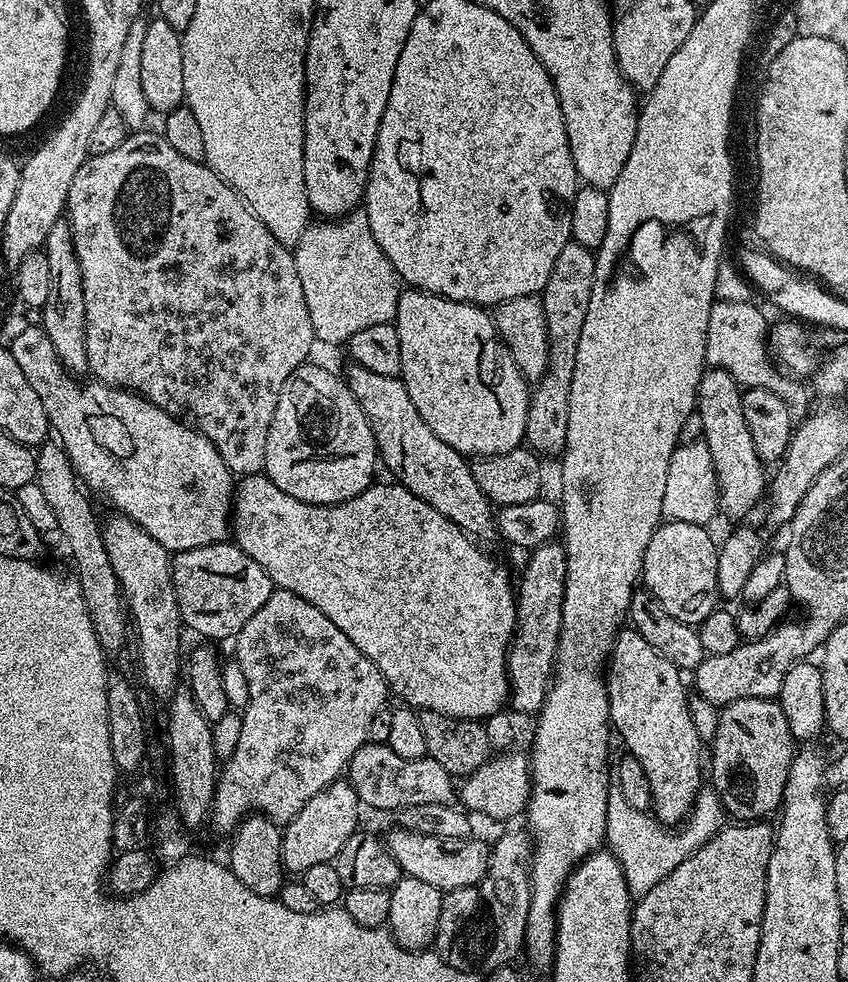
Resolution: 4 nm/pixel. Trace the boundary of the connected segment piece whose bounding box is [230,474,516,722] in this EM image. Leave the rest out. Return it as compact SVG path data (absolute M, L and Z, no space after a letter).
M257 474L243 477L235 485L232 502L232 519L230 521L230 536L236 547L241 548L266 574L272 579L276 588L285 588L298 594L310 606L318 606L374 666L384 675L391 695L401 696L405 705L425 712L437 712L463 720L479 720L484 722L488 716L501 711L505 707L508 695L508 645L511 644L516 631L516 594L514 580L508 577L508 572L488 552L483 552L481 545L469 536L450 518L438 514L434 506L422 502L410 490L406 490L395 482L380 484L373 482L369 488L362 490L354 498L337 504L307 504L298 498L290 498L286 490L278 490L269 476Z

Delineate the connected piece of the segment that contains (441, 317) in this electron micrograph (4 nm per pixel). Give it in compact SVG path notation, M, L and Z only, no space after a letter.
M408 288L401 291L398 298L398 310L394 323L398 330L398 346L402 346L402 366L399 377L403 380L414 406L418 406L418 414L422 414L422 422L426 422L426 426L430 426L430 430L434 430L434 434L438 434L438 438L442 438L442 442L446 442L446 446L464 453L465 457L479 458L494 454L506 454L525 443L524 431L528 417L530 384L518 370L510 350L504 345L500 335L496 333L491 315L483 307L463 304L457 300L448 300L445 296L431 296L429 292L421 292L419 288Z

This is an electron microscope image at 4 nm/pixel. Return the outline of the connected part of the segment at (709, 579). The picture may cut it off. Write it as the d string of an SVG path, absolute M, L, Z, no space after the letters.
M665 519L650 534L642 562L643 587L678 622L699 626L718 608L721 599L718 590L718 544L708 533L709 529L694 522Z

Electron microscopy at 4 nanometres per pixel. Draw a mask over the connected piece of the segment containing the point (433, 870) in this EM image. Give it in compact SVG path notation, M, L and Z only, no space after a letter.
M399 826L393 829L388 840L386 839L386 847L405 876L422 878L422 882L430 882L430 886L445 893L458 886L479 885L480 879L486 874L490 848L487 843L476 840L477 838L459 840L418 834Z

